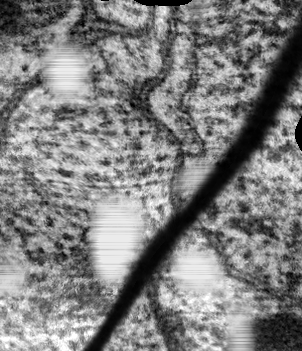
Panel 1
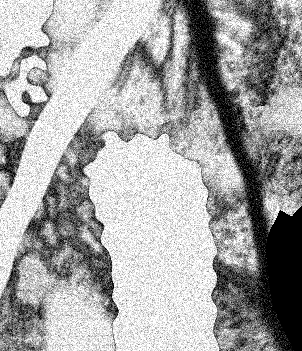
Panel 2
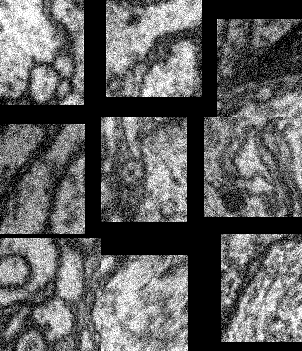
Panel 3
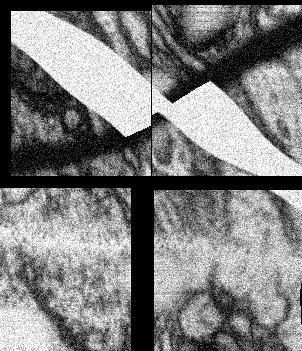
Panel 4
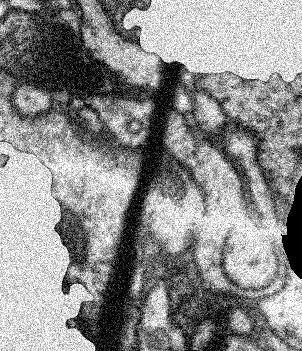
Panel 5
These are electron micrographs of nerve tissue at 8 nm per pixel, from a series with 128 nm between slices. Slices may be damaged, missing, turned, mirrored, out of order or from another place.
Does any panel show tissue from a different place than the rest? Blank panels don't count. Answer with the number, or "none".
1

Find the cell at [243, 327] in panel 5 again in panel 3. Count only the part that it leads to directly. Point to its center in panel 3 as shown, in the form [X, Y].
[58, 317]

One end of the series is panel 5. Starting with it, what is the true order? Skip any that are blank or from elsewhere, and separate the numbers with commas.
5, 3, 4, 2

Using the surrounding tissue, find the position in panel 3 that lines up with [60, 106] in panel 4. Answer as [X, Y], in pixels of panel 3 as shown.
[276, 72]

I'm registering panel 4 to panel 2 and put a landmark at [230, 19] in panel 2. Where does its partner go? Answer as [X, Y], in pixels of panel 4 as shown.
[74, 303]

